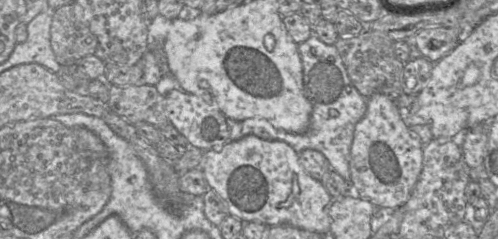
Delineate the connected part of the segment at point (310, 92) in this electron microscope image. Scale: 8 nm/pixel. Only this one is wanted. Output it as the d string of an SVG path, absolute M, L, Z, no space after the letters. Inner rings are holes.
M312 35L298 44L303 69L303 91L311 104L310 124L304 133L291 133L273 128L261 120L240 123L240 128L254 130L253 135L264 140L286 142L297 153L305 149L320 151L329 161L331 168L350 183L350 154L356 124L365 115L367 98L362 96L351 83L338 50L334 45L323 43Z

